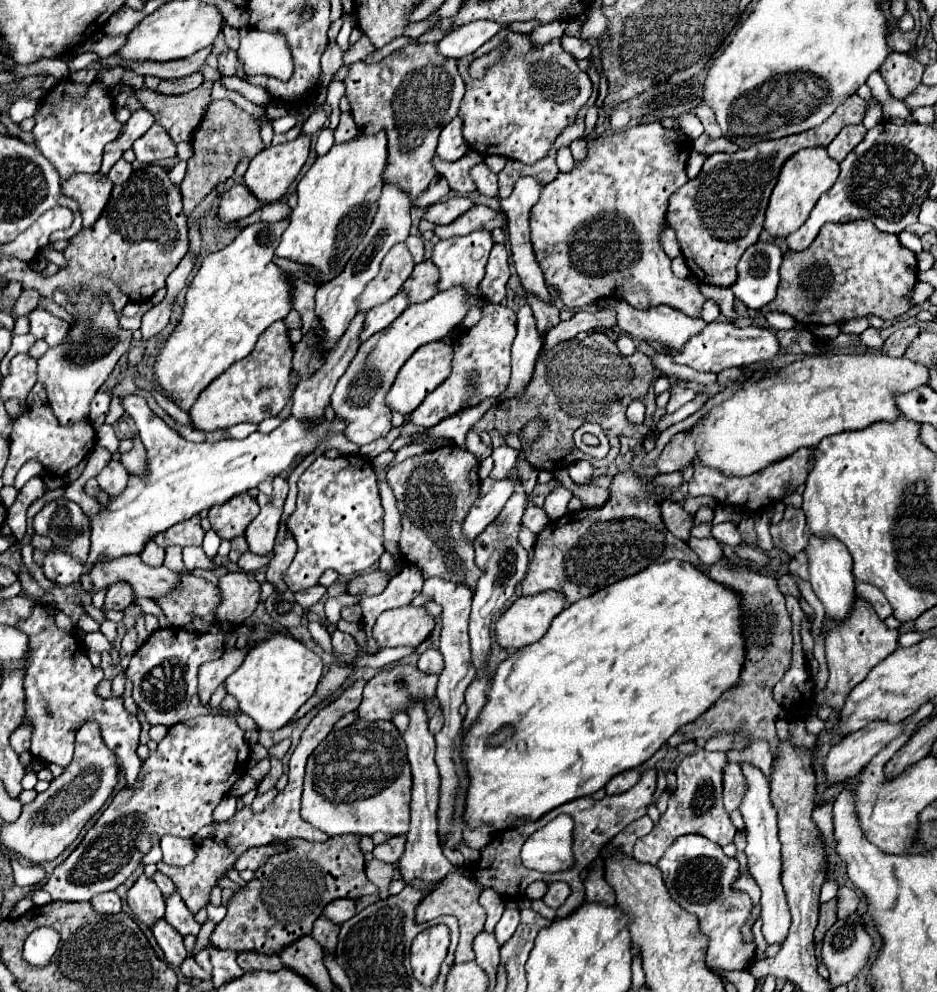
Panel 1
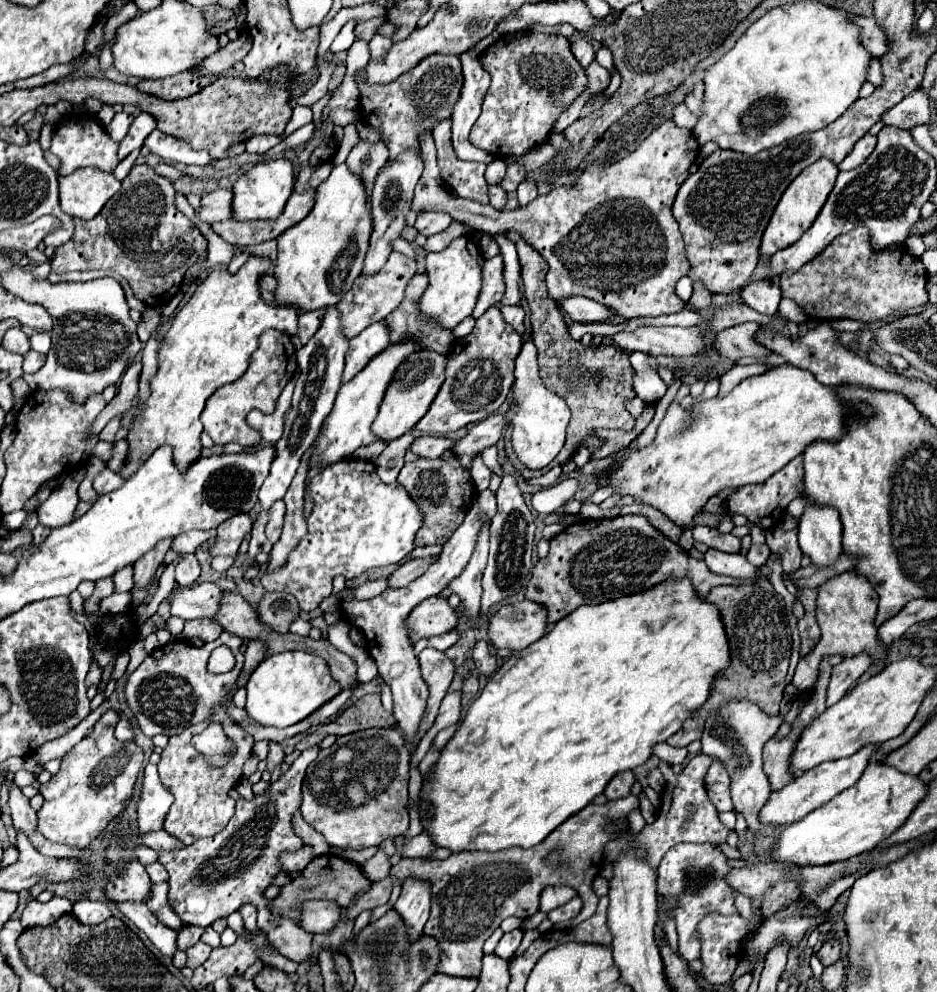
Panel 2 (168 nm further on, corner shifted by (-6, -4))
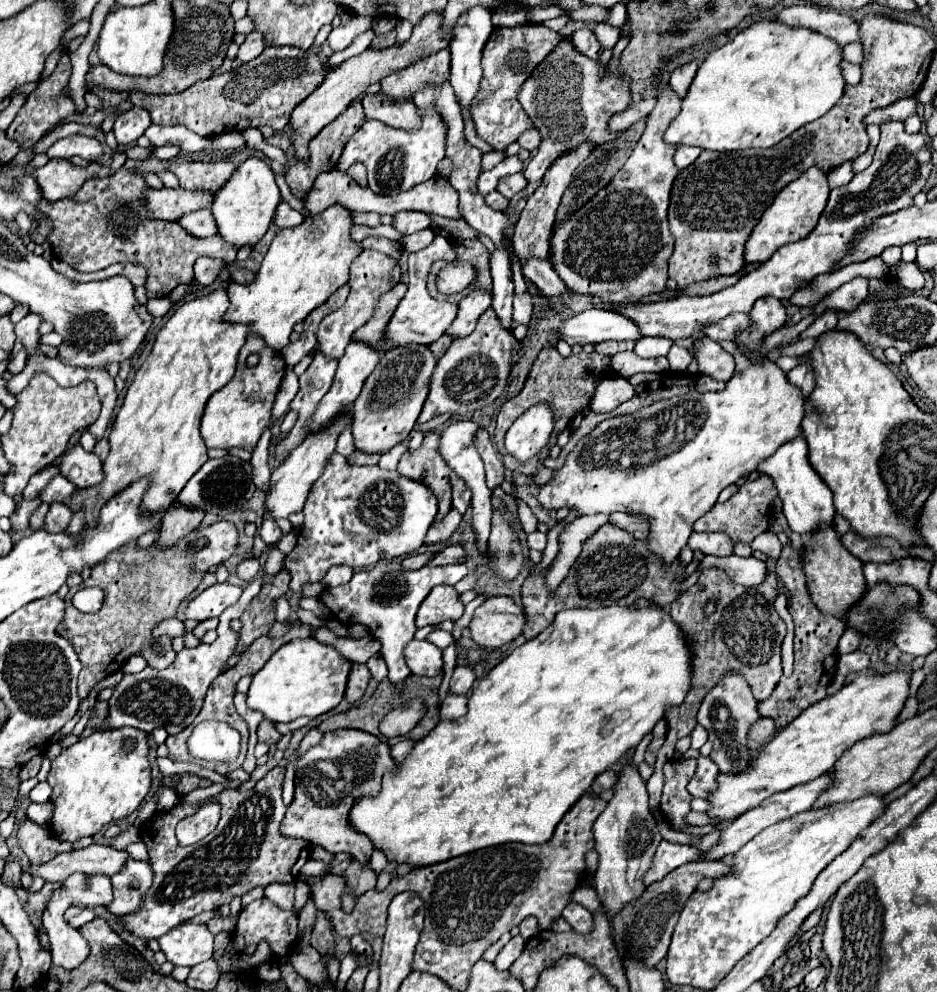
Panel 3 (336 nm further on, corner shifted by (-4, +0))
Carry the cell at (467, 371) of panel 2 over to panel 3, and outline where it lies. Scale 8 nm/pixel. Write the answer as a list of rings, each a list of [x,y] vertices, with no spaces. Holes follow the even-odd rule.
[[[489,308],[477,322],[477,328],[473,330],[473,334],[461,340],[455,340],[445,352],[445,356],[439,358],[437,368],[431,374],[429,394],[417,422],[423,424],[443,412],[465,416],[469,412],[475,412],[493,404],[505,390],[505,384],[511,372],[509,356],[511,356],[513,344],[517,344],[515,336],[501,328],[493,308]]]

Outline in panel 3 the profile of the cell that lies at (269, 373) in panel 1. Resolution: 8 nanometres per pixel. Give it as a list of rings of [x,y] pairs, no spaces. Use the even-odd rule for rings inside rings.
[[[249,336],[239,352],[235,376],[221,392],[215,392],[207,402],[201,420],[201,434],[205,438],[207,448],[245,448],[253,452],[261,434],[273,426],[271,408],[283,376],[285,376],[285,364],[281,360],[281,354],[265,346],[263,340]],[[253,352],[259,354],[259,364],[249,368],[245,364],[245,358]]]

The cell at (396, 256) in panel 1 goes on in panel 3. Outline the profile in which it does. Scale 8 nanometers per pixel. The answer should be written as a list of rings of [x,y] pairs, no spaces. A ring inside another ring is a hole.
[[[363,250],[357,260],[353,260],[351,264],[351,276],[349,276],[349,298],[345,300],[343,308],[337,308],[335,312],[331,312],[329,316],[325,316],[317,328],[317,348],[327,356],[327,358],[335,358],[339,360],[345,354],[347,344],[351,342],[351,334],[369,320],[369,316],[373,314],[377,296],[381,296],[381,292],[387,292],[389,288],[393,288],[393,284],[399,282],[401,270],[399,264],[395,260],[389,260],[389,256],[383,256],[381,252],[369,252]]]

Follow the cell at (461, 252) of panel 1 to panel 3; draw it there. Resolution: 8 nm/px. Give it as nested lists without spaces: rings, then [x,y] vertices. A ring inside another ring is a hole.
[[[435,236],[435,240],[427,248],[409,254],[409,260],[407,260],[407,266],[409,266],[407,268],[407,272],[409,272],[407,294],[401,298],[397,310],[393,312],[393,316],[391,316],[391,320],[389,320],[385,332],[383,332],[383,342],[379,342],[379,344],[373,346],[375,350],[385,352],[389,348],[397,348],[397,346],[405,346],[405,344],[429,346],[435,340],[439,340],[441,334],[449,328],[449,324],[457,316],[457,306],[431,298],[429,292],[427,292],[427,286],[425,286],[431,264],[435,260],[445,260],[445,258],[455,258],[455,252],[453,252],[453,244],[447,238],[443,238],[443,236]]]

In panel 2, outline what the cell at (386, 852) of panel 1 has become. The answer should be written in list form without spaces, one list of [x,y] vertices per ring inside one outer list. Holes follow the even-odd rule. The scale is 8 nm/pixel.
[[[377,850],[377,854],[367,860],[363,866],[363,874],[371,880],[371,882],[379,882],[379,880],[385,880],[391,872],[391,862],[389,862],[389,856],[385,856],[385,852]]]

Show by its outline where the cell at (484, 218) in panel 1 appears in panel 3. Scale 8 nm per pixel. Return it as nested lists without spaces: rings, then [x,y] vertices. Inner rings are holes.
[[[427,228],[427,230],[415,232],[415,234],[403,236],[403,238],[401,238],[401,246],[403,246],[403,250],[407,250],[407,252],[417,252],[417,250],[425,248],[433,238],[435,238],[433,230],[431,230],[431,228]]]

